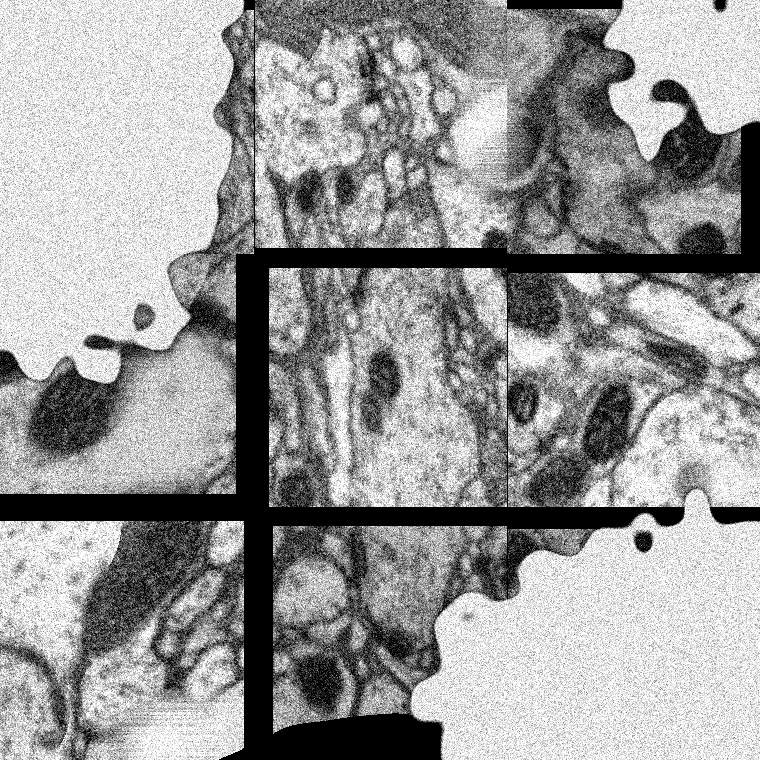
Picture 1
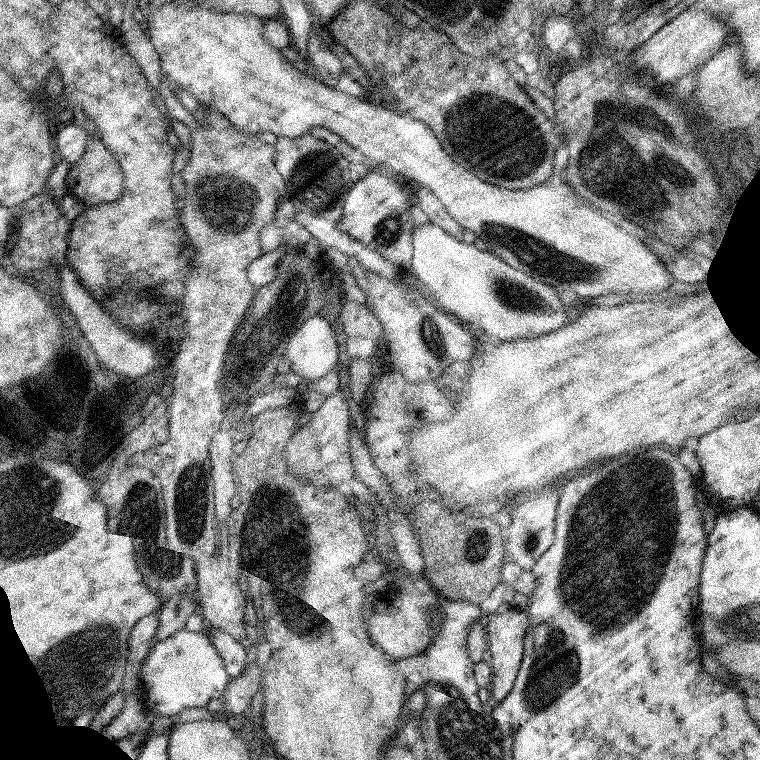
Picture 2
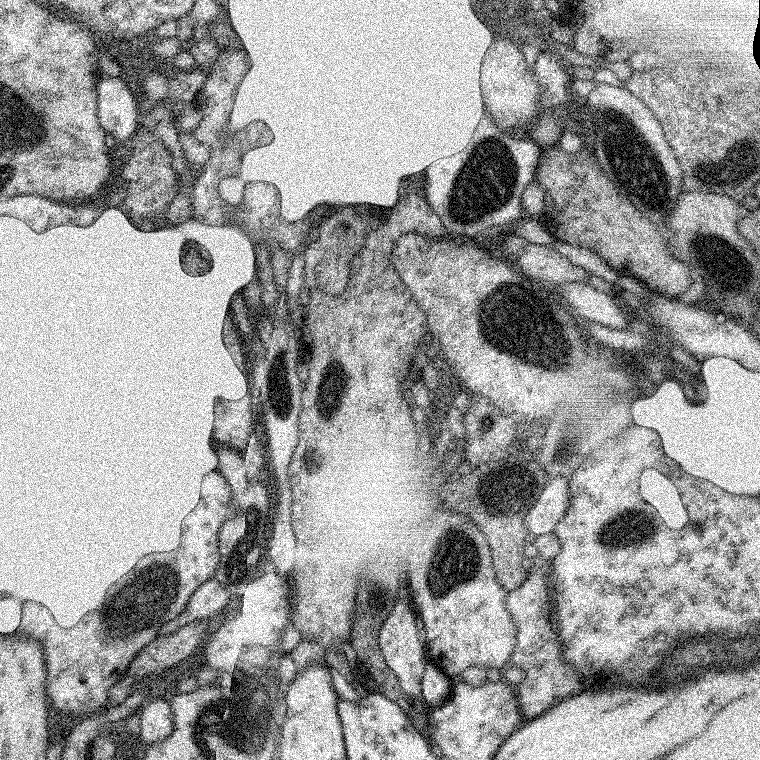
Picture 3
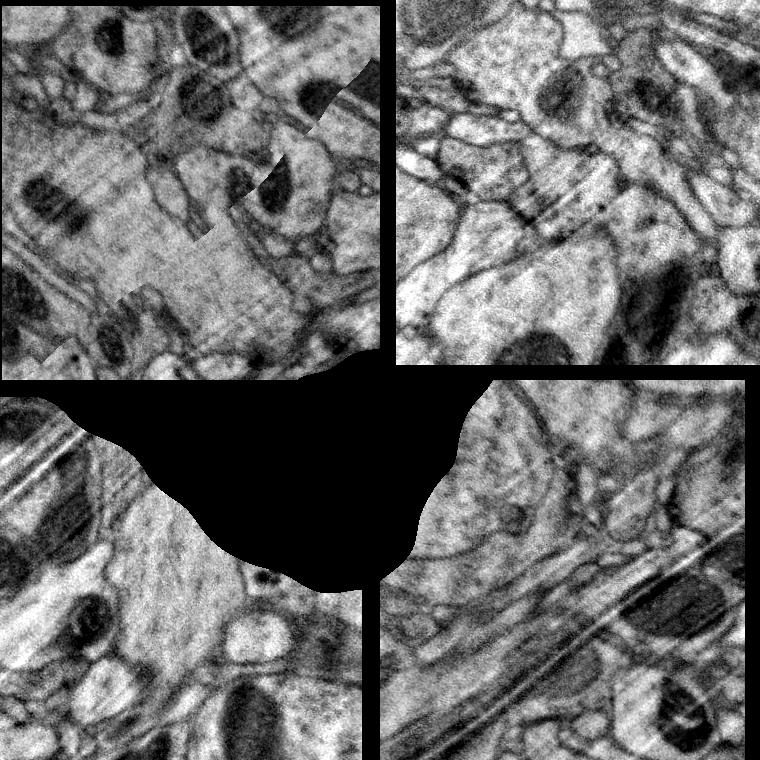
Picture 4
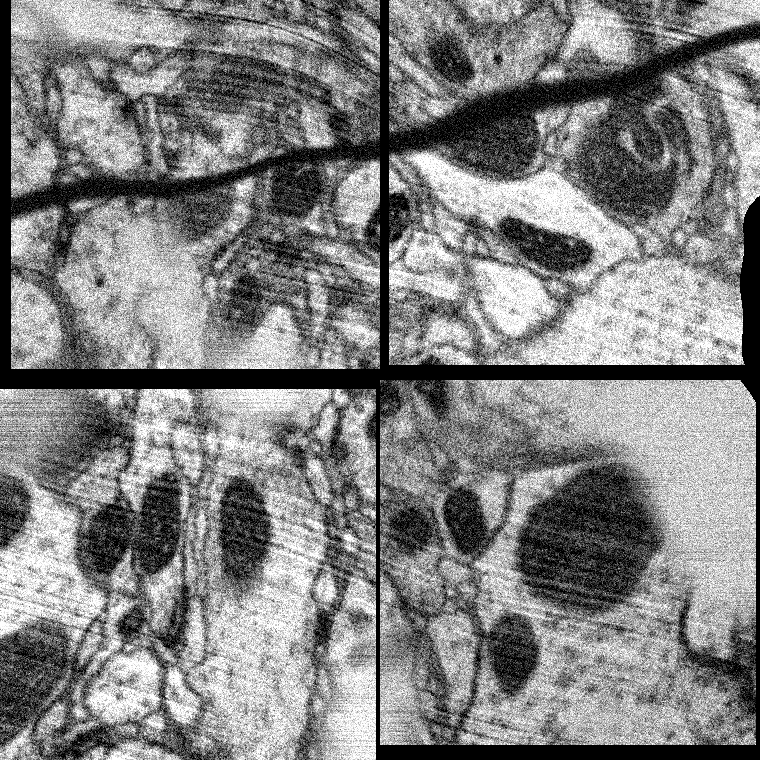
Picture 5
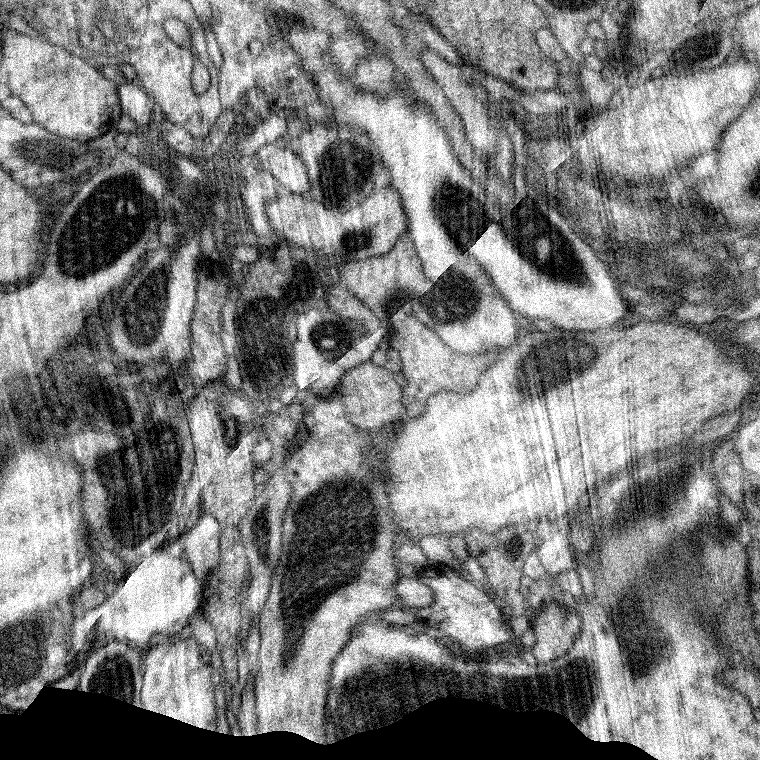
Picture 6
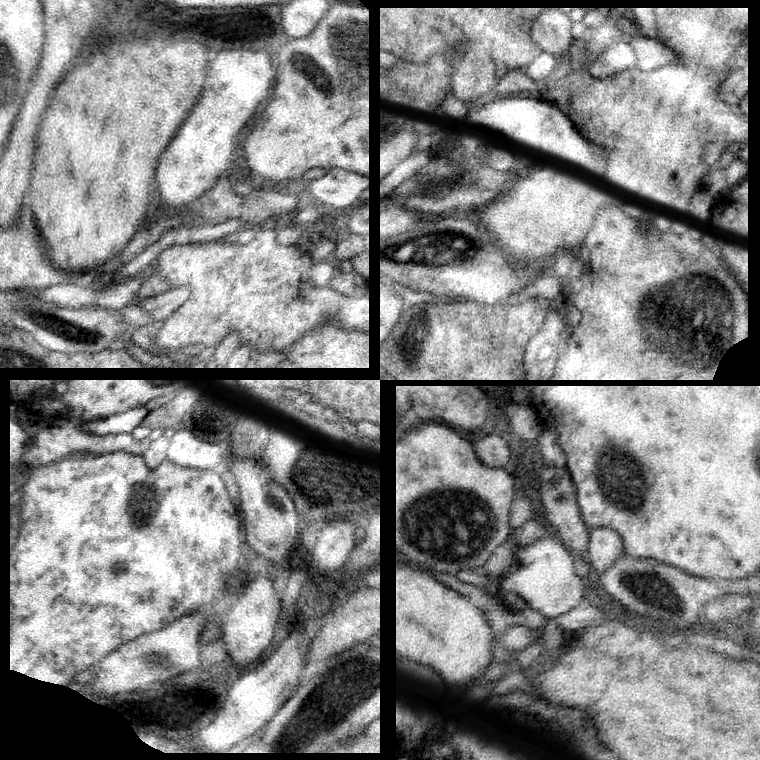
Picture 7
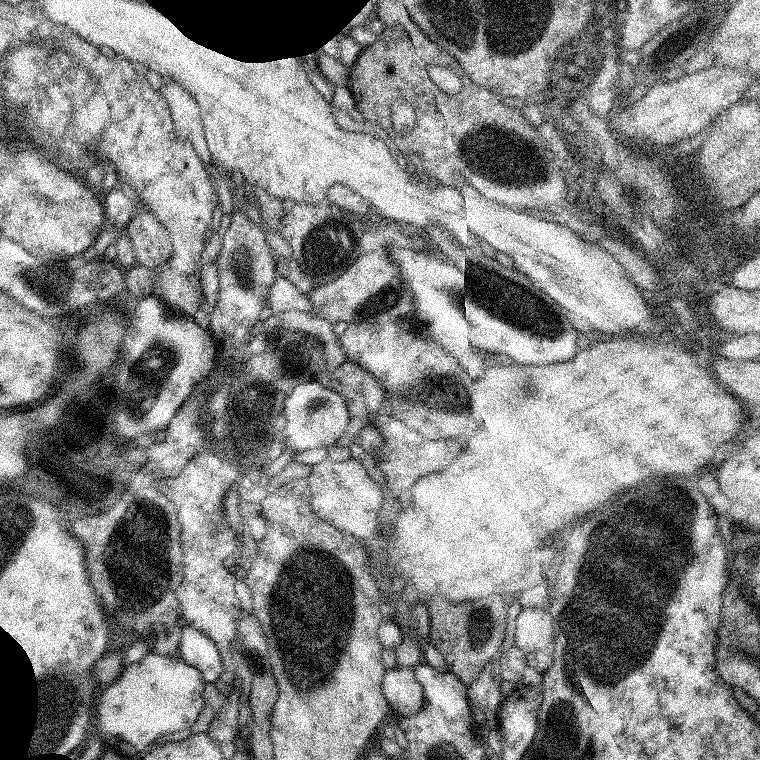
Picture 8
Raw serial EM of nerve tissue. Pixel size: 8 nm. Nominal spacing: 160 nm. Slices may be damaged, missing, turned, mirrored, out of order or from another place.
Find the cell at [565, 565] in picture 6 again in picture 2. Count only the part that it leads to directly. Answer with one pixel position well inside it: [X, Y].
[532, 531]

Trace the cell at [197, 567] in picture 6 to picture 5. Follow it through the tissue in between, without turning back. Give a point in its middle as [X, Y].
[183, 708]

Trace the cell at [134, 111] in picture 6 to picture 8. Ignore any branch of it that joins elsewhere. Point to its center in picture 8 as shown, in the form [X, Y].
[119, 212]

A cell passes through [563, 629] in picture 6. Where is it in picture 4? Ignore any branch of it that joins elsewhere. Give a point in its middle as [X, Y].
[345, 132]

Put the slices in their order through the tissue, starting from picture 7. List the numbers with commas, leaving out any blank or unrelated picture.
7, 3, 1, 4, 5, 2, 8, 6

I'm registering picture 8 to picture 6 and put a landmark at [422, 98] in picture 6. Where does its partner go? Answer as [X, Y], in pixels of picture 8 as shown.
[382, 198]

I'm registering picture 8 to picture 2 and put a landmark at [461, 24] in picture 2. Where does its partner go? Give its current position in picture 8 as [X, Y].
[480, 48]

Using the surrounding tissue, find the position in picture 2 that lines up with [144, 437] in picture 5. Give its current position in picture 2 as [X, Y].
[180, 413]

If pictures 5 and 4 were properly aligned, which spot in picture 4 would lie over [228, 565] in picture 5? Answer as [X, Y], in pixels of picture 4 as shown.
[105, 269]

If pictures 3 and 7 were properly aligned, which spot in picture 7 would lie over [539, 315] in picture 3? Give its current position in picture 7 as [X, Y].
[361, 472]

